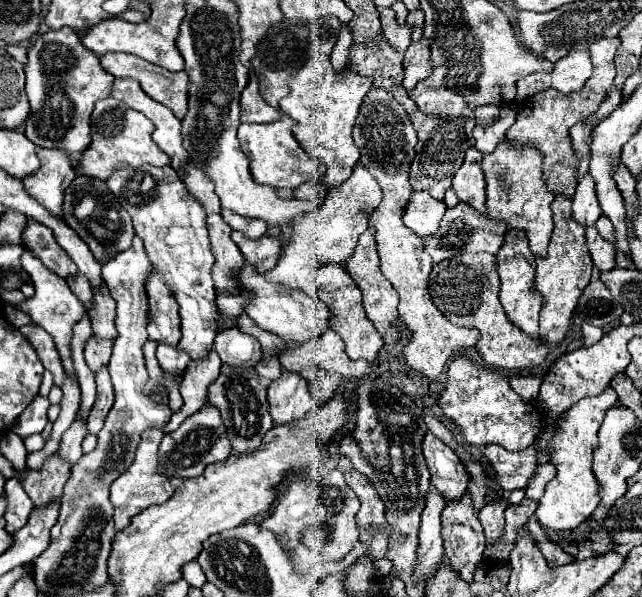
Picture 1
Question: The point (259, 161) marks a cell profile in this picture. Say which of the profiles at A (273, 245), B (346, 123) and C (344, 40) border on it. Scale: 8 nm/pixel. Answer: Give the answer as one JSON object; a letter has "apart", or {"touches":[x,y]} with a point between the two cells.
{"A":"apart","B":{"touches":[300,144]},"C":"apart"}

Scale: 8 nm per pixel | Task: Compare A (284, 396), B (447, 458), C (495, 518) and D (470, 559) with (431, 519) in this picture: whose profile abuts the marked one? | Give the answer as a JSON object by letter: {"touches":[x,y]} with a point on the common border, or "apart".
{"A":"apart","B":{"touches":[438,491]},"C":"apart","D":{"touches":[441,528]}}

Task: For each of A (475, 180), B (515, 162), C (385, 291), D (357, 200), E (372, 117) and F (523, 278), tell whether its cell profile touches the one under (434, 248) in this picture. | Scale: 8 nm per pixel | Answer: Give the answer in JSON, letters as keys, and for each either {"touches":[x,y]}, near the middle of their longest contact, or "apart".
{"A":{"touches":[473,207]},"B":{"touches":[497,219]},"C":"apart","D":"apart","E":{"touches":[426,251]},"F":{"touches":[502,242]}}

